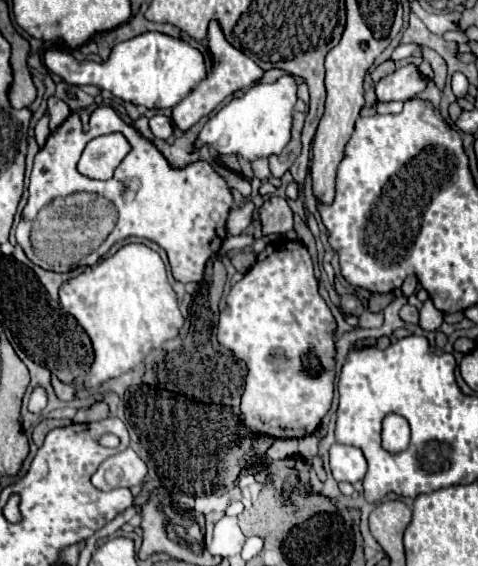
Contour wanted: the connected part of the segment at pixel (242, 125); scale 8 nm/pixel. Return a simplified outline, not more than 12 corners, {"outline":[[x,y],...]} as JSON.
{"outline":[[290,75],[232,99],[196,147],[246,161],[290,141]]}

